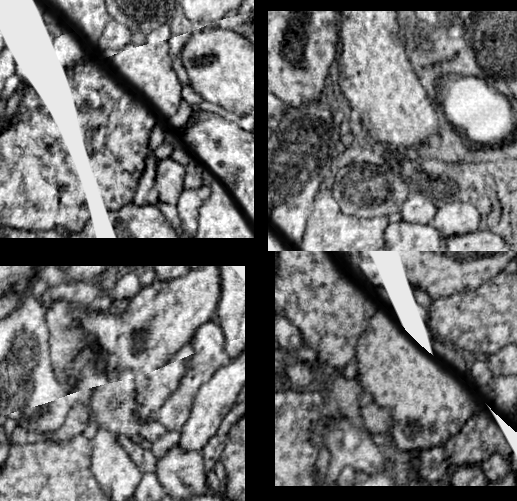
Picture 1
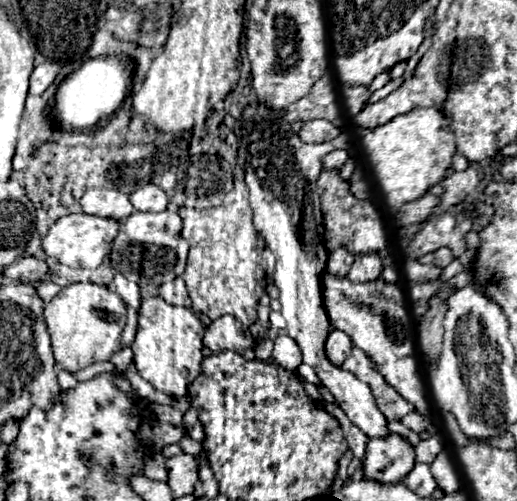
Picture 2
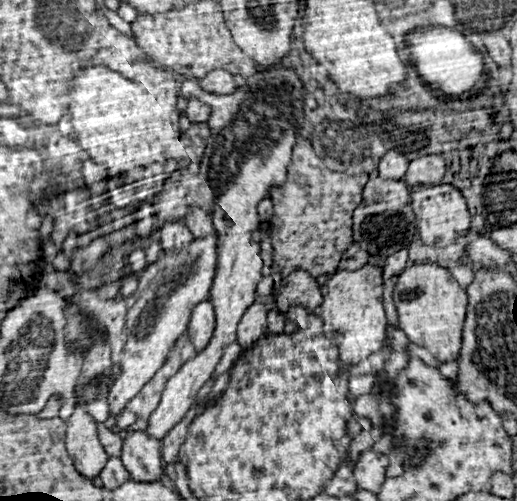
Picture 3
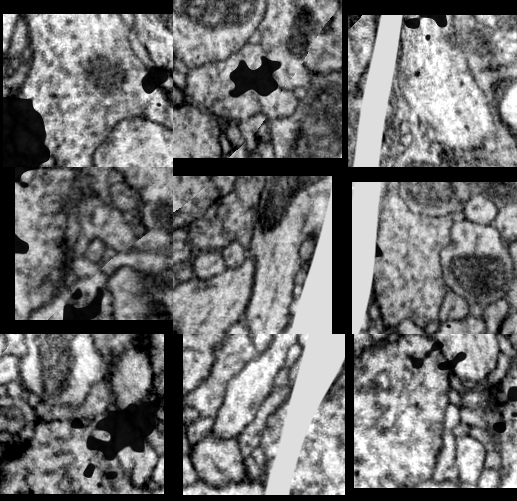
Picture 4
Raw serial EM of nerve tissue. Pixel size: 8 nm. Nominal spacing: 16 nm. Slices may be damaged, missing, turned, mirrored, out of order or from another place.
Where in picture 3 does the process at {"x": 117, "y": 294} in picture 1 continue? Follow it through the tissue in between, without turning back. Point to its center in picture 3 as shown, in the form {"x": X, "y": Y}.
{"x": 138, "y": 260}

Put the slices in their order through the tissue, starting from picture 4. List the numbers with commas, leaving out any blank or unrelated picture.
4, 1, 2, 3

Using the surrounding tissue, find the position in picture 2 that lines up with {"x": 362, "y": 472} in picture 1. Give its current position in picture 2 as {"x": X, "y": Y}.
{"x": 427, "y": 254}

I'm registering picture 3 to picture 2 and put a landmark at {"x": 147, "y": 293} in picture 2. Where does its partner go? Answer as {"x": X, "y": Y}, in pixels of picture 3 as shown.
{"x": 377, "y": 264}

